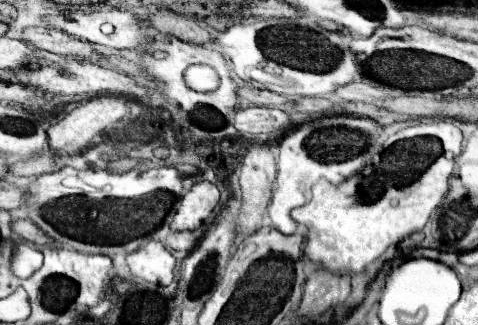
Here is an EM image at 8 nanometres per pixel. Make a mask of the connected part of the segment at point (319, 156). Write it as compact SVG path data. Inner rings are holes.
M334 115L320 117L310 123L302 123L300 127L290 129L280 141L278 151L278 179L276 191L270 203L270 219L272 227L284 231L286 235L298 229L298 223L290 217L290 211L304 205L308 191L318 179L326 179L332 185L340 185L346 179L364 171L364 167L384 151L384 139L388 135L402 129L406 123L380 125L368 117L352 117L352 115Z

